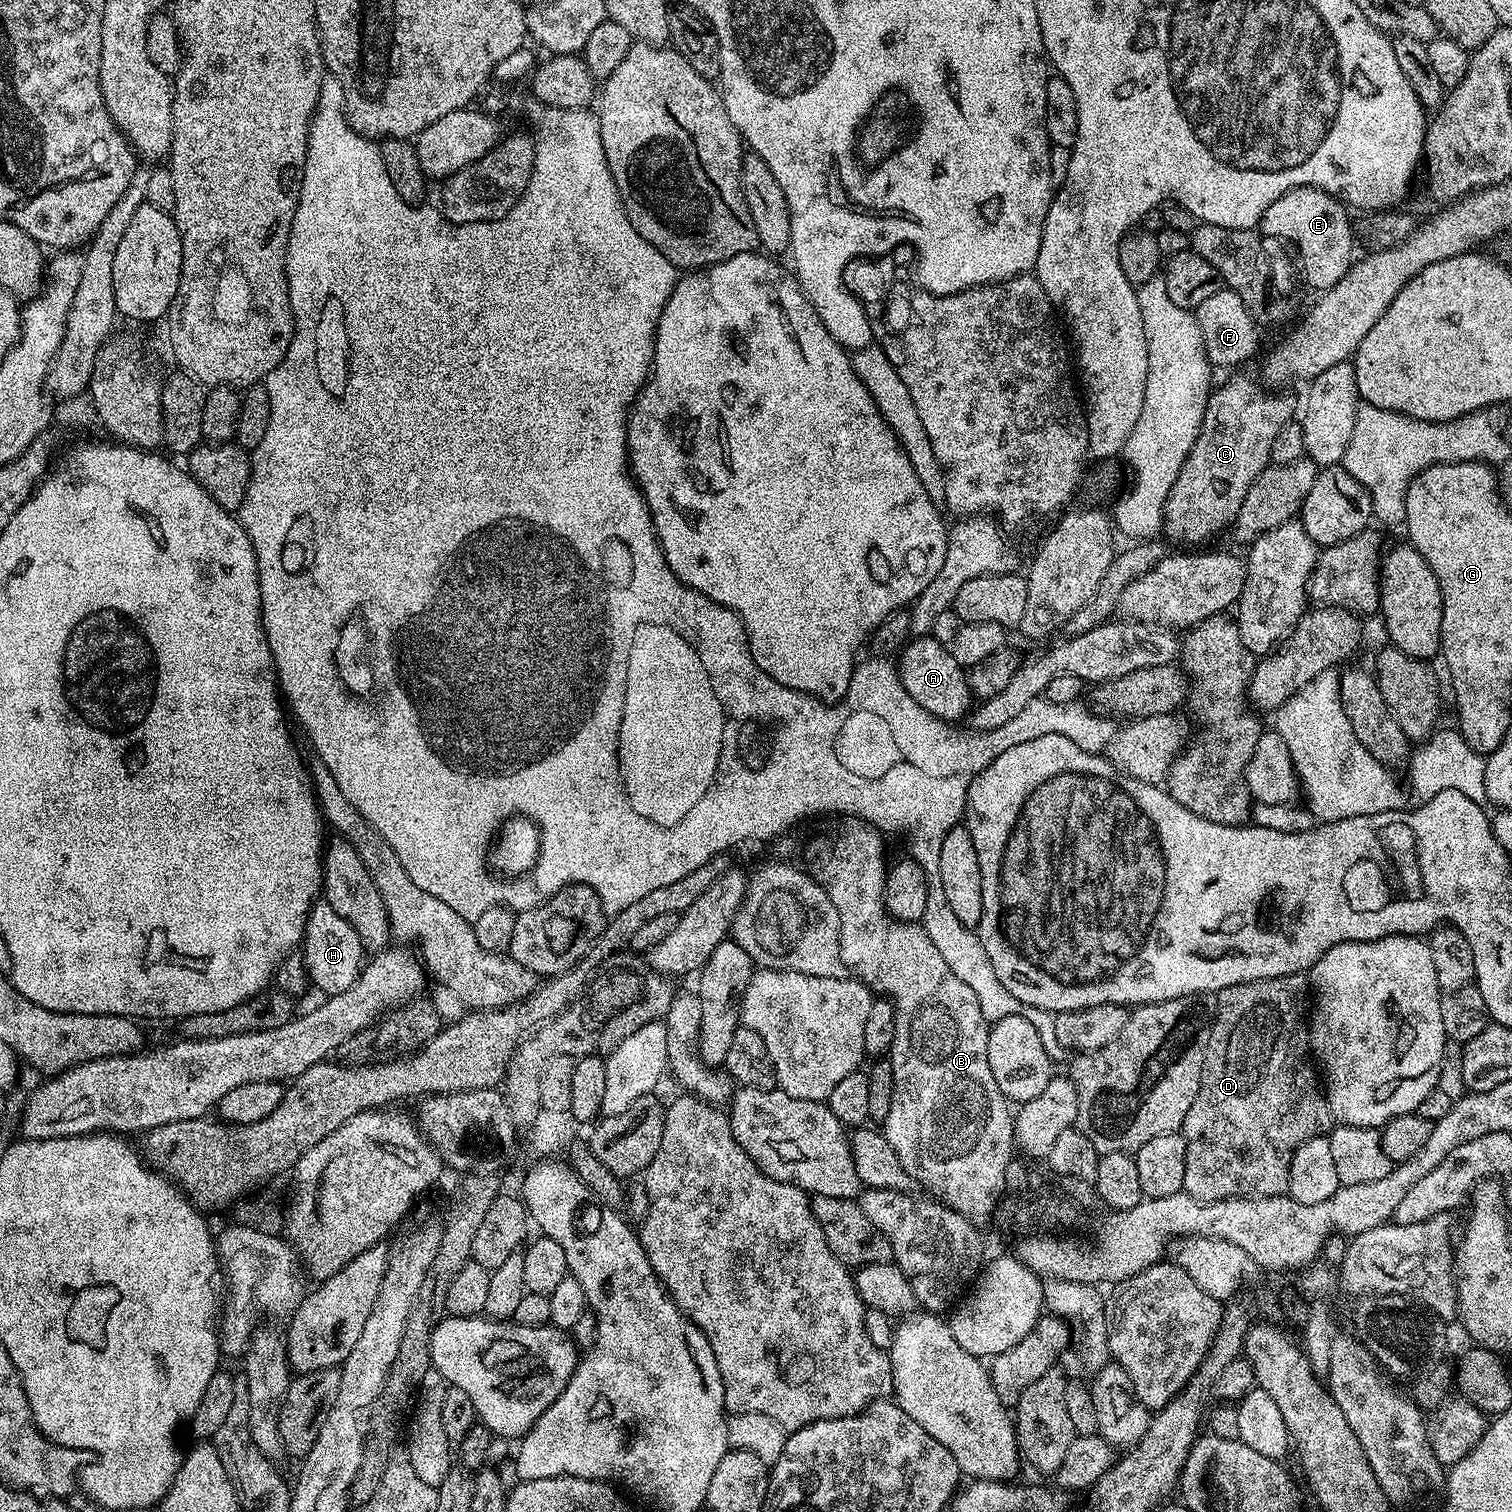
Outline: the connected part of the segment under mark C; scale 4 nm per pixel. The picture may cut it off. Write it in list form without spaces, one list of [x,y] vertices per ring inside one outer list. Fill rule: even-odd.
[[[1232,376],[1221,388],[1219,385],[1209,395],[1198,438],[1166,498],[1162,532],[1174,543],[1188,544],[1184,546],[1204,546],[1211,536],[1216,536],[1219,532],[1227,533],[1231,529],[1238,510],[1242,510],[1242,502],[1250,486],[1258,478],[1258,474],[1262,474],[1265,468],[1269,467],[1274,437],[1278,435],[1278,430],[1293,423],[1295,416],[1292,415],[1295,412],[1297,415],[1298,400],[1287,396],[1284,393],[1287,391],[1269,390],[1259,379],[1257,380],[1252,376]]]

